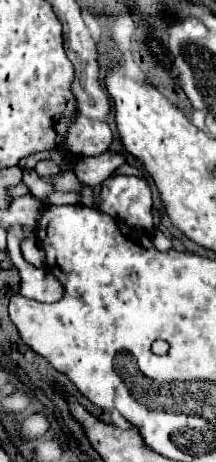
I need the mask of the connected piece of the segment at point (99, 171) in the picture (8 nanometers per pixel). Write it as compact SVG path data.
M106 151L98 157L84 157L76 163L74 173L76 177L90 187L96 187L102 183L102 179L106 179L112 171L116 171L118 167L122 167L126 163L126 157L122 153L114 153L114 151Z

